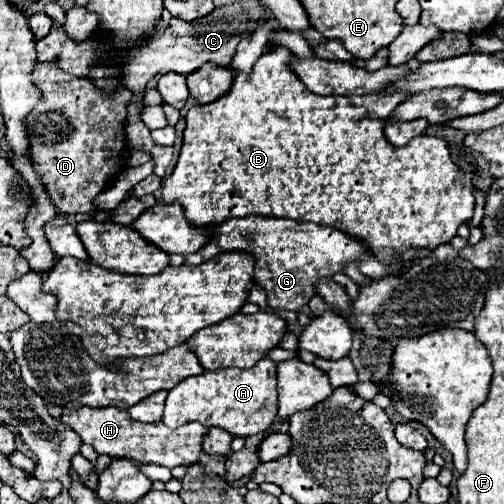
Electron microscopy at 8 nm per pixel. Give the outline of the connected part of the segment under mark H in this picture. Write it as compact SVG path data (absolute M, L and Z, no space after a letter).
M79 408L75 412L65 410L61 422L75 430L83 444L91 444L99 454L107 454L111 458L129 458L141 464L159 464L167 468L195 464L203 452L203 438L209 432L209 428L197 422L175 430L167 428L163 422L135 422L125 410L117 408Z

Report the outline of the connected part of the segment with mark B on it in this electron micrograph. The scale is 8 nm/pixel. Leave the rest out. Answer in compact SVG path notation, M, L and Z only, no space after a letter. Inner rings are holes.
M285 46L275 48L273 52L263 54L255 66L253 72L249 76L243 76L237 72L235 82L231 92L225 94L225 98L221 96L219 100L211 102L211 104L196 105L187 112L187 128L185 128L185 140L183 140L183 148L177 160L175 170L163 180L163 202L173 204L179 202L185 208L185 216L189 222L199 224L199 226L209 226L209 224L221 224L229 218L237 218L237 216L245 216L245 214L257 214L257 216L275 216L275 218L291 218L291 220L303 220L303 222L315 222L315 224L323 224L323 226L335 226L341 232L361 240L369 252L373 252L373 256L381 262L389 262L393 256L397 256L395 252L399 252L399 258L403 258L405 262L411 260L415 256L415 252L419 248L431 248L435 250L441 244L451 242L451 238L457 234L457 228L461 224L465 224L467 220L471 220L473 216L473 208L475 208L475 196L473 196L473 184L471 184L471 174L461 172L449 154L447 142L443 138L435 138L435 136L419 136L413 138L413 142L405 144L405 148L393 148L393 144L389 144L383 136L383 120L387 120L389 112L399 104L410 98L412 94L403 92L393 93L393 96L383 96L383 94L373 94L369 98L365 96L317 96L313 92L309 92L301 80L289 70L289 60L291 60L291 52Z

